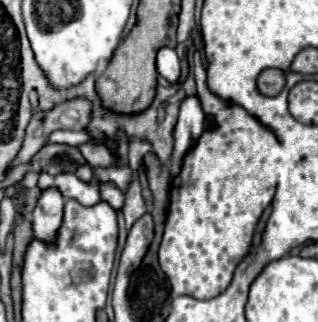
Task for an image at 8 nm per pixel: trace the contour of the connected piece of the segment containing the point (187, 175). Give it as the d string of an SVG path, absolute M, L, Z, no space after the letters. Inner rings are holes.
M196 51L194 74L196 74L196 84L198 84L198 98L202 102L202 110L216 118L216 130L212 130L212 126L206 128L196 148L186 154L180 176L172 180L170 208L168 208L164 236L162 236L160 250L158 250L160 268L164 270L172 286L172 292L178 296L186 294L186 296L200 298L200 300L214 298L220 292L224 292L232 280L234 268L248 254L254 228L264 208L272 202L272 196L276 190L274 162L278 160L276 156L278 150L282 150L282 144L278 144L276 136L268 128L264 128L254 116L246 114L246 110L240 106L230 106L222 102L218 96L214 96L208 90L205 70L201 61L201 53Z

